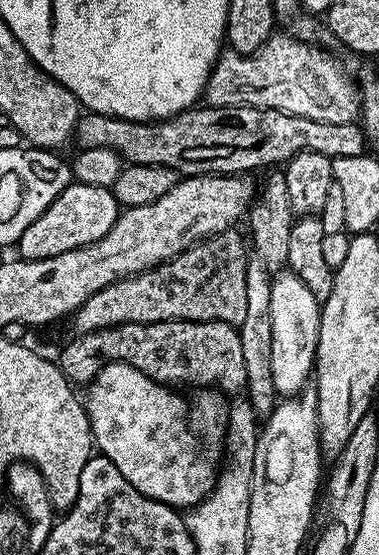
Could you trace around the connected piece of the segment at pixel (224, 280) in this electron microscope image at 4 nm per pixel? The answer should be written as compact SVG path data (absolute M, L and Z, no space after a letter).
M235 229L222 231L220 235L204 239L167 263L159 263L153 269L143 271L139 275L131 275L101 289L101 293L93 293L89 301L85 301L76 309L73 316L76 327L74 330L84 333L116 327L122 323L164 323L170 319L221 321L232 325L245 321L245 277L249 262L249 247L245 239L243 244L243 239L237 232Z

